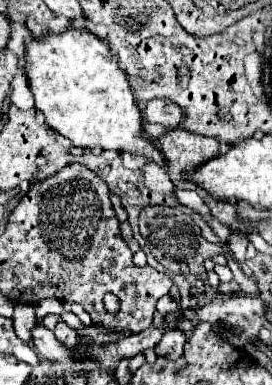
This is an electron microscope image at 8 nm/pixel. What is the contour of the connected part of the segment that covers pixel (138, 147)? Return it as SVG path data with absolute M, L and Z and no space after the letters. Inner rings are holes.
M68 26L62 34L48 34L40 40L32 40L26 48L26 76L30 82L30 90L36 98L36 110L40 110L46 116L46 124L68 138L72 146L80 148L98 148L98 150L116 150L120 154L130 152L132 156L144 156L150 158L154 164L158 164L166 172L166 158L162 150L154 146L154 142L144 132L144 120L142 112L138 110L134 96L130 92L126 74L120 70L118 62L112 58L110 50L102 40L98 40L88 30L76 30Z

